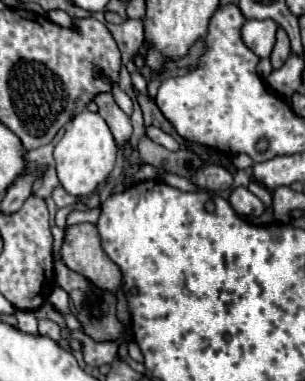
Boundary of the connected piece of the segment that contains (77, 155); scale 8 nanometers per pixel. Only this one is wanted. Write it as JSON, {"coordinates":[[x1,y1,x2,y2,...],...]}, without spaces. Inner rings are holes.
{"coordinates":[[88,110,76,114,70,120,62,140,54,148,54,162,56,162,56,174,60,180,60,186,76,198,92,194,96,190,96,186,102,184,108,178,108,174,112,172,116,154,118,154,118,146,114,142,114,136,112,136,108,124,104,122,104,118,100,114,94,114]]}

